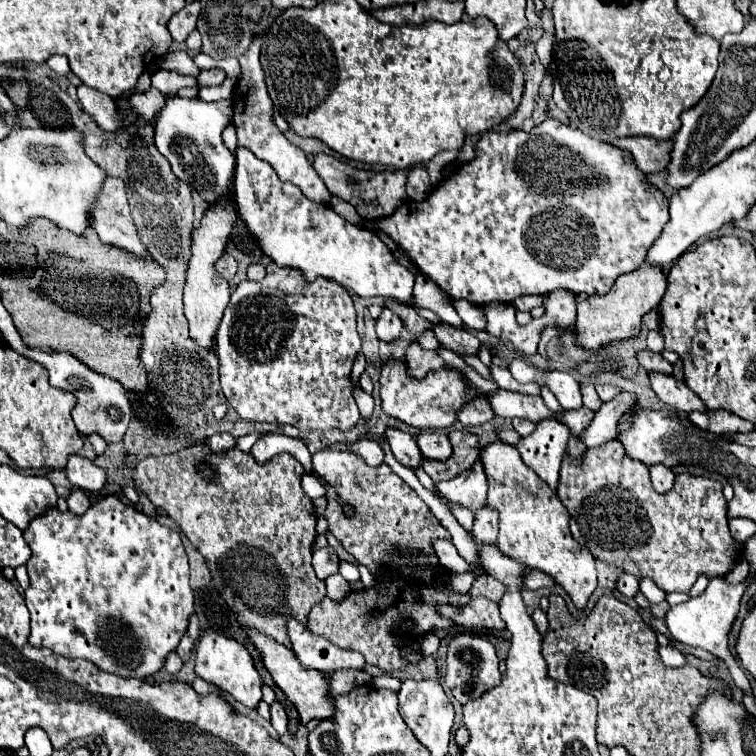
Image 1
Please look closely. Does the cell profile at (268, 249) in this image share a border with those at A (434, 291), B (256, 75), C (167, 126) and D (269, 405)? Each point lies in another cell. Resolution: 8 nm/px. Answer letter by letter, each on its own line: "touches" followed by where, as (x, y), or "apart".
A: touches (413, 289)
B: touches (281, 179)
C: touches (234, 173)
D: touches (303, 275)

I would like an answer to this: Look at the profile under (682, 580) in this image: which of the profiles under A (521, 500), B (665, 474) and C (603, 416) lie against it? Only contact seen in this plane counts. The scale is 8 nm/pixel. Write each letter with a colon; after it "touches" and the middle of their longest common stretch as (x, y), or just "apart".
A: touches (570, 530)
B: touches (654, 488)
C: touches (600, 445)

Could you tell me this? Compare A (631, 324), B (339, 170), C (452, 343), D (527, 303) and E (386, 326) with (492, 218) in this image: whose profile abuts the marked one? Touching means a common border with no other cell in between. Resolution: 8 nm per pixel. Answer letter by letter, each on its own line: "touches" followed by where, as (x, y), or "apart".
A: touches (612, 284)
B: touches (392, 212)
C: apart
D: touches (528, 294)
E: apart

